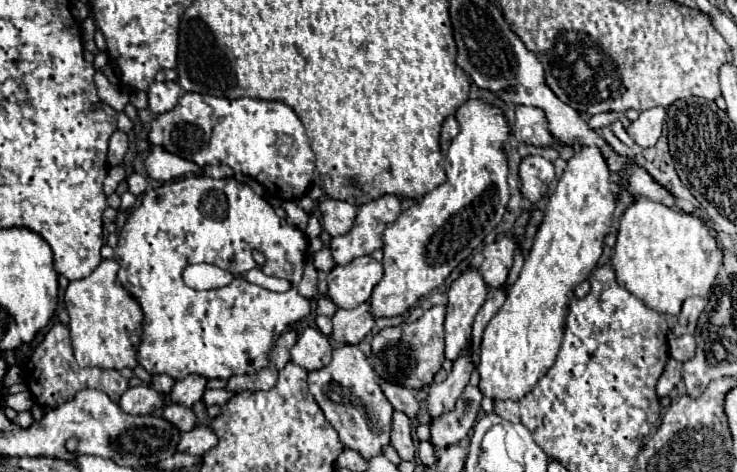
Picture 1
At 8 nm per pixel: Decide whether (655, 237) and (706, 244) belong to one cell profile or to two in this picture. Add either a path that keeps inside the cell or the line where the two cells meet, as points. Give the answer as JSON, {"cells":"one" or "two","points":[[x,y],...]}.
{"cells":"one","points":[[700,233]]}

